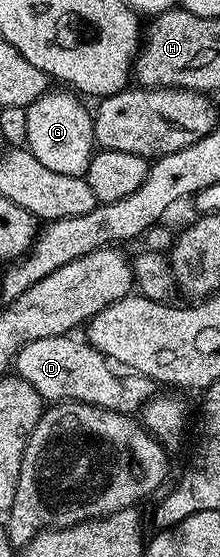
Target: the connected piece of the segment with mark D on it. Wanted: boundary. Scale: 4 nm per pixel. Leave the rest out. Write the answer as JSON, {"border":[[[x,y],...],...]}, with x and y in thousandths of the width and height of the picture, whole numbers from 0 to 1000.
{"border":[[[332,601],[159,609],[77,634],[73,675],[105,679],[159,702],[177,702],[191,722],[373,720],[432,731],[500,734],[527,741],[618,743],[705,706],[705,686],[645,670],[550,666],[509,670],[495,643],[468,639],[400,610],[345,612]]]}

